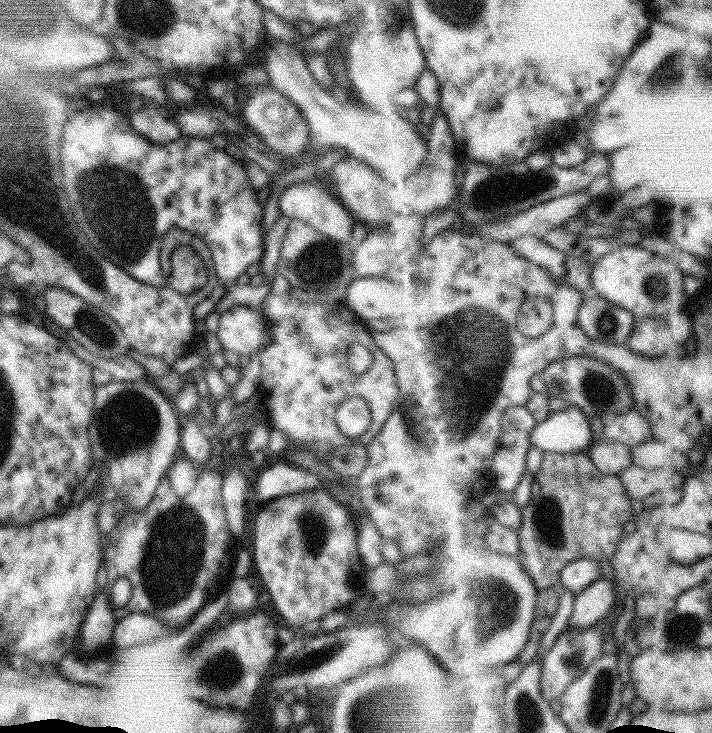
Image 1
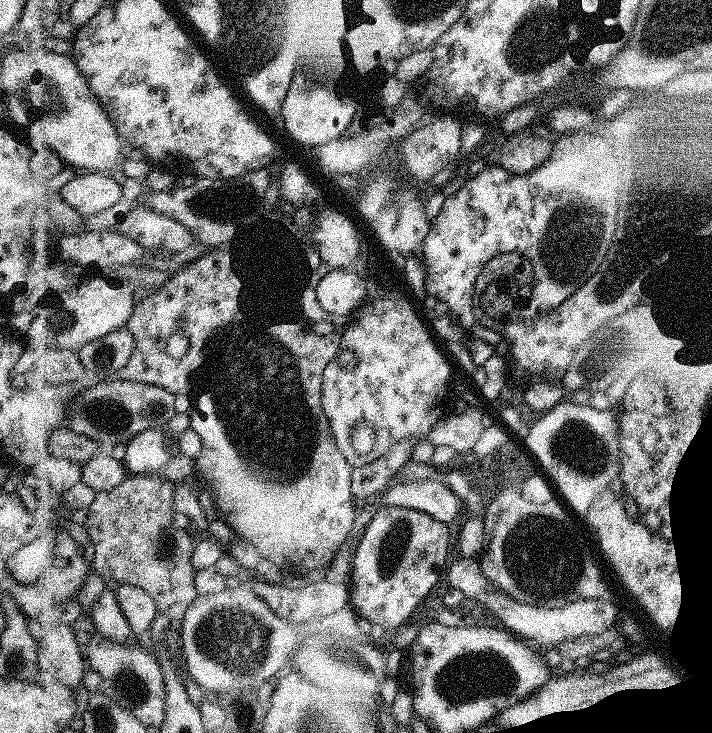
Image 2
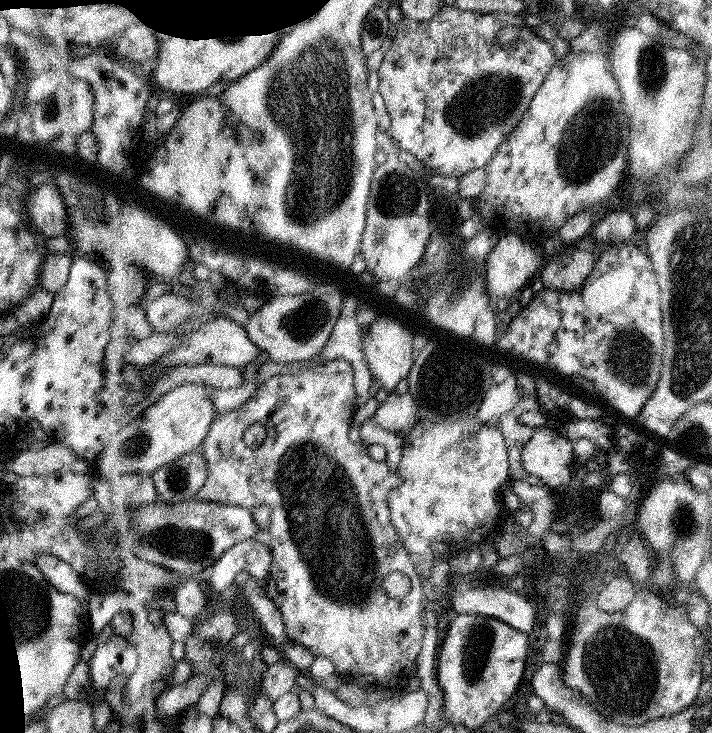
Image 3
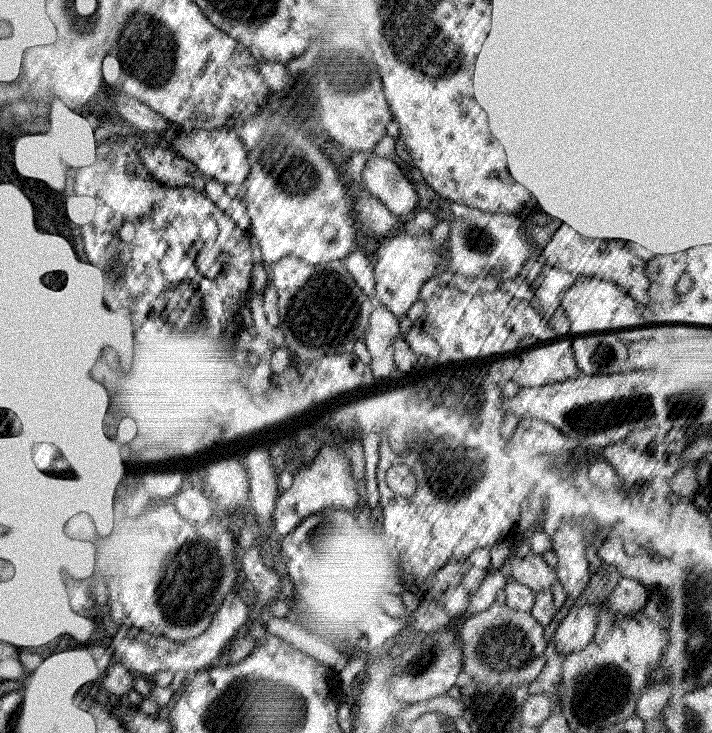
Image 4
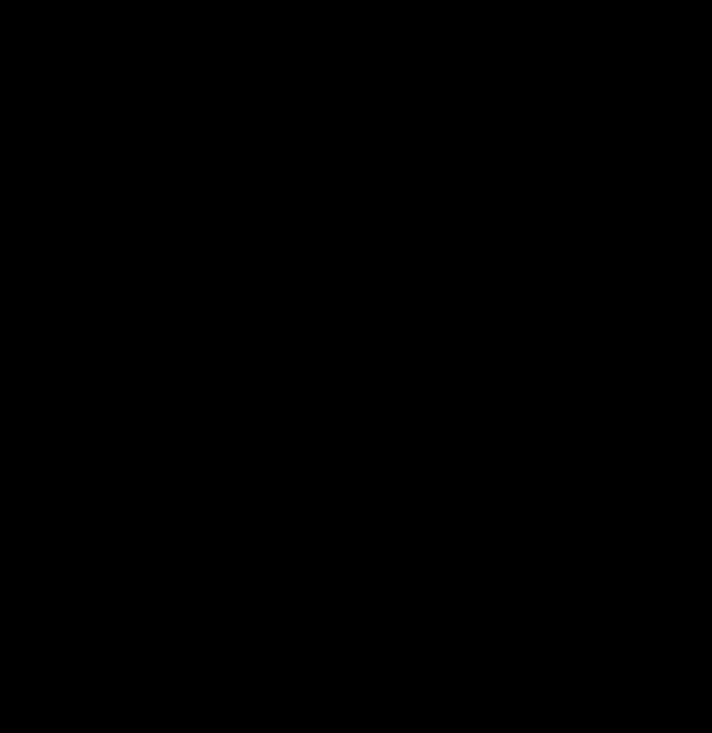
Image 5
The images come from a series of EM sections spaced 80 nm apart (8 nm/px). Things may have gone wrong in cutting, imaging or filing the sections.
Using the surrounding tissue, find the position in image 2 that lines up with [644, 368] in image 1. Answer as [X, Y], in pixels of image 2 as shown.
[68, 393]

